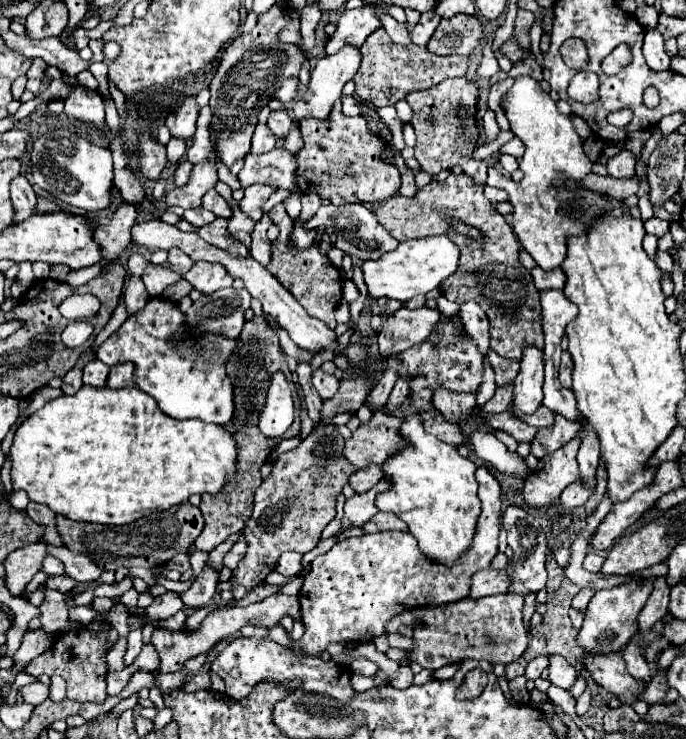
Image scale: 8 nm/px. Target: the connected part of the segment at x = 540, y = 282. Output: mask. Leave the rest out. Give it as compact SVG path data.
M535 267L531 271L531 275L533 275L535 287L539 291L543 291L543 289L563 289L563 285L565 285L565 271L561 267L557 267L553 271L545 271L541 267Z

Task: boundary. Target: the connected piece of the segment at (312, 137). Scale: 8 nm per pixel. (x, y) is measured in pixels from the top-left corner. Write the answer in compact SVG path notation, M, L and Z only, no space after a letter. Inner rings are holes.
M341 101L333 105L329 119L301 119L299 129L305 141L303 149L295 153L295 179L301 193L315 191L321 199L329 199L333 205L381 203L399 193L399 169L383 161L387 141L371 133L363 117L345 117L341 113Z

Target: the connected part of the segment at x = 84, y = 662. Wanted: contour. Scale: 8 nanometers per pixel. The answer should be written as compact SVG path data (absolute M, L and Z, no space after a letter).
M89 627L85 629L75 629L69 633L63 633L57 641L59 645L65 645L65 651L57 651L55 647L49 647L45 653L37 655L33 661L29 661L29 665L25 665L25 673L31 677L39 677L39 675L63 675L63 679L67 681L67 697L77 701L77 703L103 703L105 701L105 687L107 687L107 653L111 649L111 645L119 639L119 633L109 627L103 631L91 631Z

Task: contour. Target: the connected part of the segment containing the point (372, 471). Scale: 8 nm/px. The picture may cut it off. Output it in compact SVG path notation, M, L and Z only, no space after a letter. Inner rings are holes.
M369 463L369 467L363 467L361 471L357 471L351 479L349 479L349 485L355 489L355 493L365 493L369 491L379 479L383 479L383 467L381 465L375 465L375 463Z

